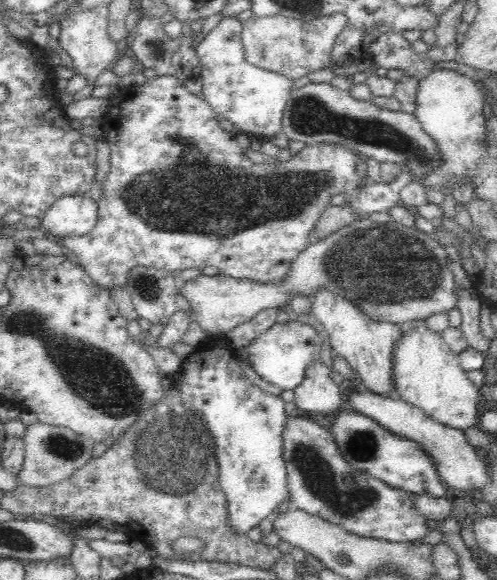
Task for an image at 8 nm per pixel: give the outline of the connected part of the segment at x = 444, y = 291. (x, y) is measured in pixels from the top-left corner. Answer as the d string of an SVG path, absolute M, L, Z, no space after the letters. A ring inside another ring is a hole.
M359 217L351 225L341 227L326 239L317 241L316 245L310 244L291 262L280 280L262 282L225 274L202 274L189 281L179 281L178 290L189 301L196 322L209 336L225 335L238 325L247 323L264 309L279 311L284 306L291 305L297 297L315 300L322 292L343 297L343 300L348 300L359 312L377 323L383 321L402 326L424 321L431 315L448 313L457 308L462 299L459 286L455 283L455 275L449 269L445 246L438 243L435 237L395 221L375 223L368 217Z

